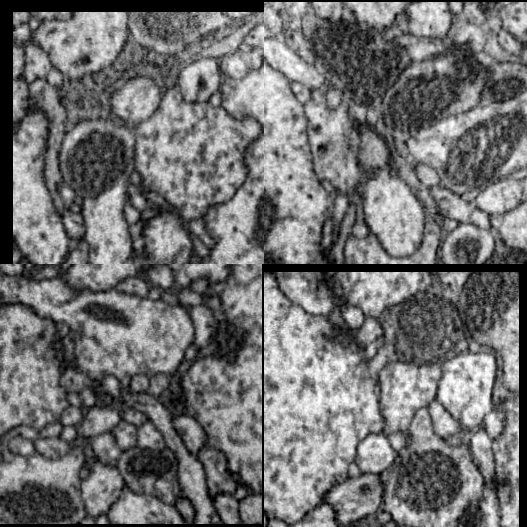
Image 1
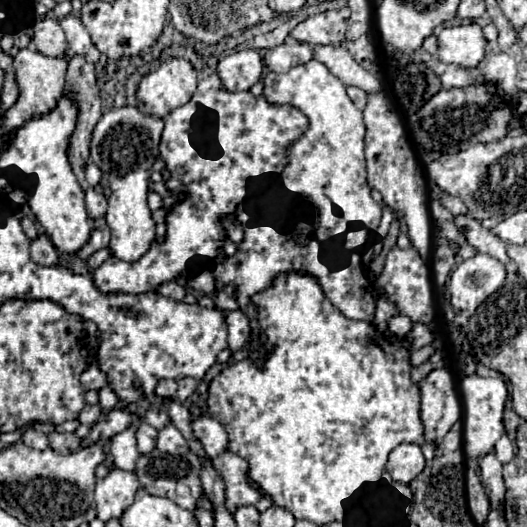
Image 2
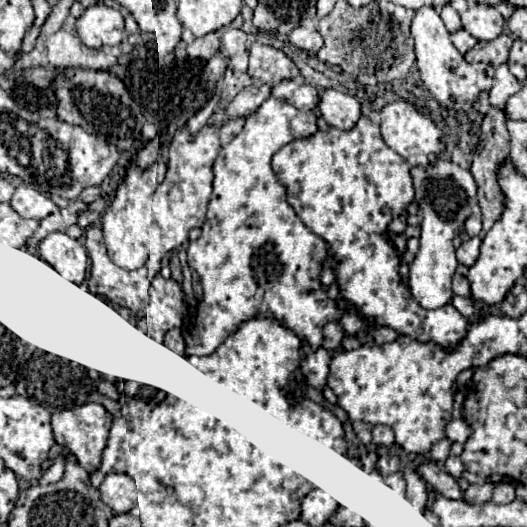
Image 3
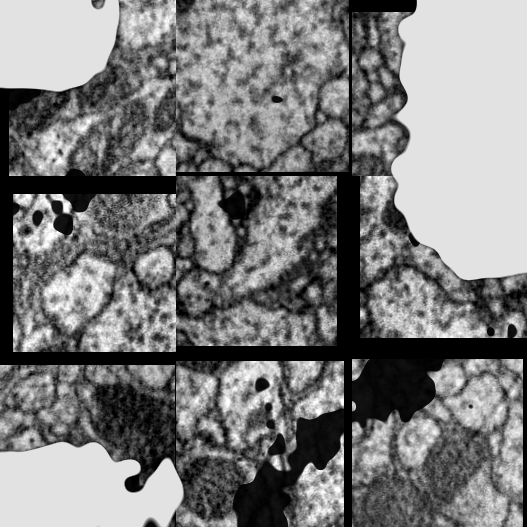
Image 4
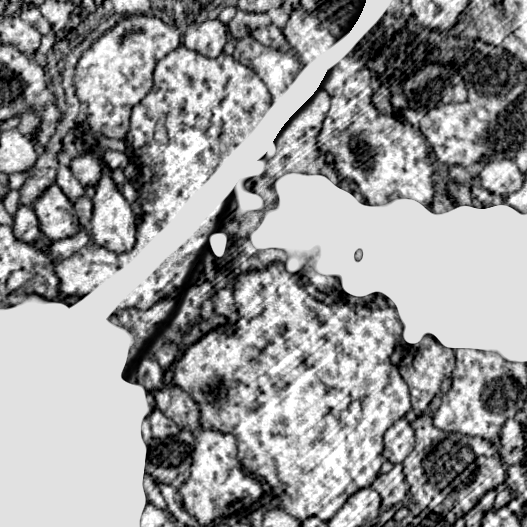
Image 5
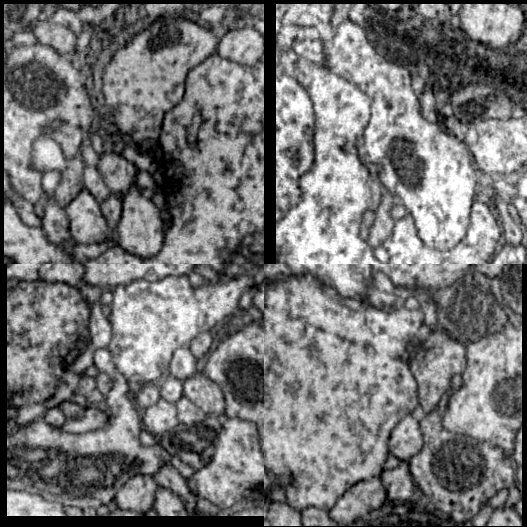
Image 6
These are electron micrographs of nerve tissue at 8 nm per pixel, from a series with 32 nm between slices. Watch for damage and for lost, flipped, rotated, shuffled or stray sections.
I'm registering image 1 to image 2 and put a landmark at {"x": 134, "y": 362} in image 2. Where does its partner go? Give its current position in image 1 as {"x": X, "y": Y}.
{"x": 106, "y": 362}

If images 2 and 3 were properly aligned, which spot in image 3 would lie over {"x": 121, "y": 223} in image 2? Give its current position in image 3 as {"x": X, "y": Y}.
{"x": 441, "y": 270}

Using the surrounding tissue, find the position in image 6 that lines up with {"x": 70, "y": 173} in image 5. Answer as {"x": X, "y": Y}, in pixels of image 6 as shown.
{"x": 98, "y": 175}

